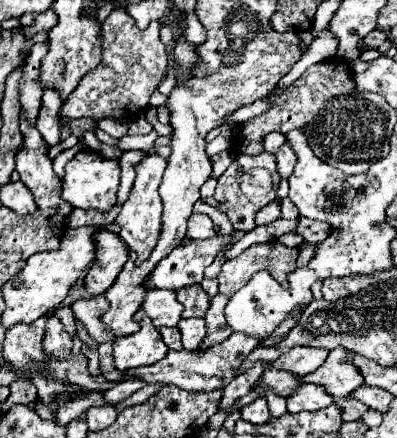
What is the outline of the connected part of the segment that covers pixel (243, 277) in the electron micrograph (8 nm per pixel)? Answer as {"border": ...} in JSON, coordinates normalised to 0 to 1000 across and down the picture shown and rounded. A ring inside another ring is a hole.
{"border":[[[708,553],[642,557],[557,607],[557,626],[547,635],[552,671],[582,680],[652,616],[683,616],[683,630],[698,644],[718,644],[723,626],[743,616],[748,584],[748,566],[723,566]]]}

